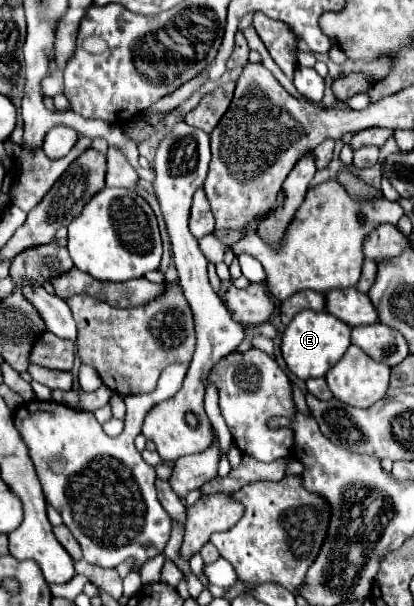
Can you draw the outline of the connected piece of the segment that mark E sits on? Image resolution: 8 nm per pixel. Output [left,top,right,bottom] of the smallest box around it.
[282,311,350,381]

